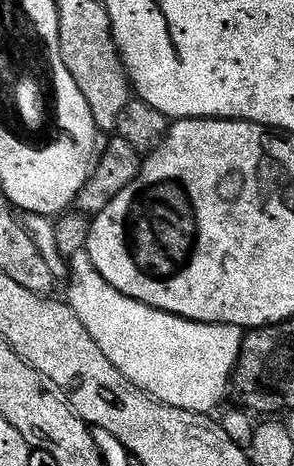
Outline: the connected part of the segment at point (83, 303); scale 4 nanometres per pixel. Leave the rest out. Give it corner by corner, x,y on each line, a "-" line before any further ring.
88,252
76,253
70,259
70,280
67,282
67,304
82,319
82,327
90,331
94,343
102,347
102,355
130,379
143,393
147,393
163,405
191,413
211,414
220,401
229,393
236,371
236,361
240,357
240,348
244,342
245,330
237,325
207,325
201,321
187,321
184,317
176,317
161,309
150,307
146,303
138,303
126,295
122,295
94,267

